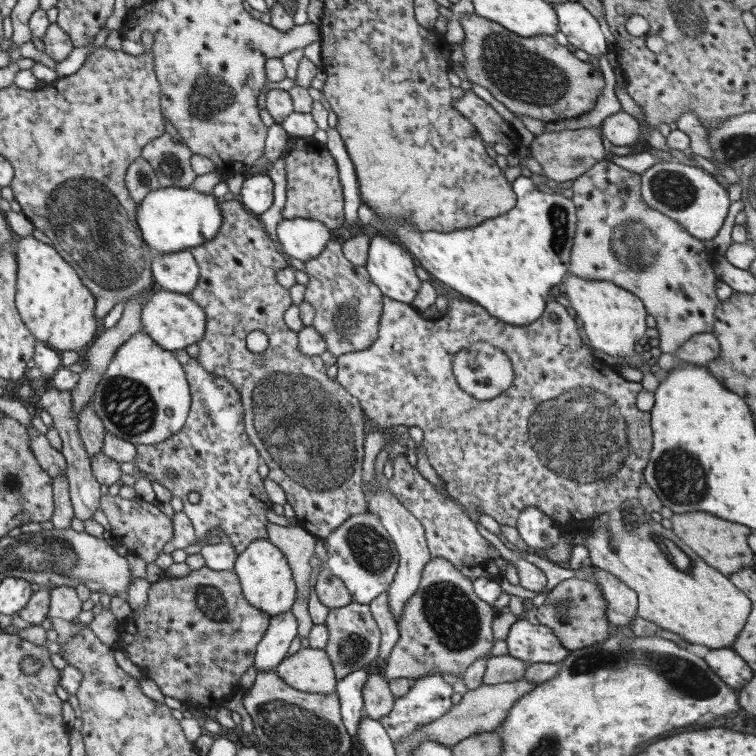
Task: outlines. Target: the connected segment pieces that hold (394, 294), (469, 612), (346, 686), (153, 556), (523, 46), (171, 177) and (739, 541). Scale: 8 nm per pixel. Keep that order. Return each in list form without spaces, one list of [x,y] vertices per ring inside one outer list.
[[[386,233],[372,238],[368,250],[365,267],[371,276],[372,282],[384,295],[398,300],[398,302],[411,304],[412,300],[416,298],[418,290],[420,290],[421,282],[414,269],[417,265],[414,256],[396,242],[394,237]]]
[[[432,558],[425,564],[418,589],[414,596],[407,600],[401,619],[397,623],[399,639],[391,650],[382,676],[389,682],[390,679],[416,679],[425,674],[445,672],[462,677],[465,670],[474,664],[475,660],[490,654],[494,646],[492,623],[496,615],[493,605],[480,600],[474,593],[473,582],[462,577],[460,572],[445,558]]]
[[[355,670],[337,681],[337,695],[341,704],[341,718],[354,746],[361,745],[357,740],[357,731],[364,718],[362,687],[366,684],[367,673]]]
[[[107,496],[105,502],[99,506],[108,518],[108,536],[115,543],[127,546],[130,554],[145,560],[147,564],[155,562],[164,546],[172,540],[173,522],[160,512],[154,504],[144,502],[140,497],[124,499],[118,496]]]
[[[475,13],[464,14],[460,24],[465,36],[460,45],[465,62],[458,63],[467,78],[489,90],[514,115],[549,123],[582,116],[596,106],[606,86],[602,71],[593,61],[579,60],[553,36],[522,38]]]
[[[167,132],[151,140],[141,152],[143,159],[154,168],[161,188],[192,186],[197,177],[191,165],[192,155],[193,151],[183,139],[174,141]]]
[[[706,512],[674,514],[671,522],[676,536],[723,576],[728,577],[734,572],[740,572],[740,569],[754,567],[754,552],[748,544],[748,535],[753,532],[751,528],[726,519],[719,519]]]

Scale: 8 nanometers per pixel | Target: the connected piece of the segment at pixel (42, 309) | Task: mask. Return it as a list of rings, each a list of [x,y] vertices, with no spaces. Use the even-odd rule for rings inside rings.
[[[15,236],[13,249],[17,260],[17,291],[15,303],[30,332],[37,340],[46,342],[51,348],[66,351],[82,352],[90,347],[100,332],[100,321],[95,317],[96,297],[81,281],[75,268],[66,261],[52,246],[43,244],[33,237]]]

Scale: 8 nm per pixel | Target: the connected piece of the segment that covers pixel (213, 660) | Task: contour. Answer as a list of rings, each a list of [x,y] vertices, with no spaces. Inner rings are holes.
[[[206,566],[193,570],[184,576],[184,578],[172,578],[162,576],[160,580],[156,583],[150,584],[148,591],[148,605],[144,607],[144,611],[138,611],[138,613],[133,613],[128,618],[123,619],[118,623],[119,631],[119,642],[122,651],[126,651],[128,656],[130,656],[132,662],[139,666],[147,678],[151,678],[159,686],[162,694],[166,697],[177,698],[182,702],[185,700],[190,700],[190,694],[192,694],[192,686],[194,686],[194,658],[196,658],[196,694],[194,694],[194,700],[198,698],[200,702],[206,698],[208,702],[218,702],[218,696],[224,696],[224,694],[230,694],[232,688],[239,684],[242,674],[253,666],[258,643],[262,640],[264,633],[267,632],[267,628],[271,619],[271,616],[267,612],[260,611],[259,608],[252,606],[243,596],[240,584],[238,582],[238,576],[236,576],[234,570],[214,570]]]

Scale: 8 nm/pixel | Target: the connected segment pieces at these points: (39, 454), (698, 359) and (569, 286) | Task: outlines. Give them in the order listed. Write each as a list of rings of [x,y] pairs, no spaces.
[[[34,427],[27,429],[29,432],[30,452],[38,460],[39,466],[52,478],[62,474],[66,476],[66,460],[61,452],[52,448],[44,434],[39,433]]]
[[[700,333],[688,339],[680,348],[674,352],[676,361],[684,363],[696,363],[704,366],[707,362],[714,360],[721,351],[721,344],[714,333]]]
[[[568,274],[563,283],[566,287],[564,295],[570,301],[569,309],[578,319],[588,344],[610,356],[635,359],[642,353],[637,341],[646,334],[648,314],[643,302],[633,292],[610,281],[586,280],[572,274]]]

